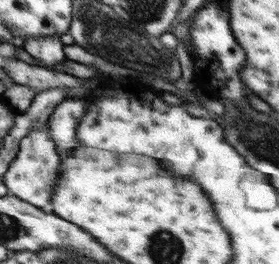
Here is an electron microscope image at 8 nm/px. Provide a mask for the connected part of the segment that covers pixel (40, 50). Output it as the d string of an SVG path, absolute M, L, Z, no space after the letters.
M60 35L57 36L37 36L27 41L23 41L22 46L42 65L55 69L55 64L68 61L66 46Z

